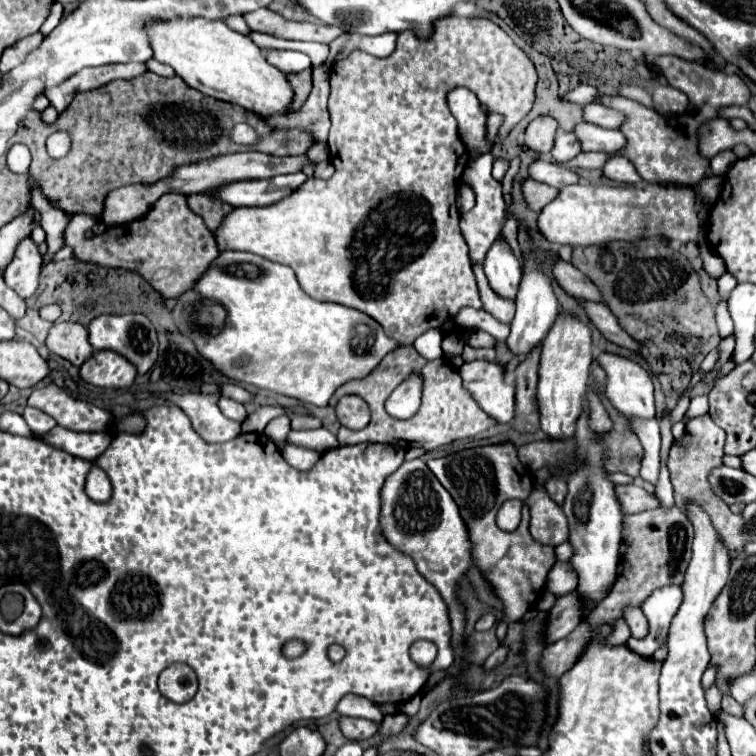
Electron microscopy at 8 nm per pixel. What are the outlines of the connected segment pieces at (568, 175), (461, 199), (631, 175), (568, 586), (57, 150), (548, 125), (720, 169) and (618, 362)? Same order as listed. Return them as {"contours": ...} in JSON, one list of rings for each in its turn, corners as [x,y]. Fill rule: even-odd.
{"contours":[[[[534,161],[530,165],[530,177],[534,181],[540,181],[540,183],[546,183],[546,185],[552,185],[556,189],[560,187],[566,187],[566,185],[574,185],[580,181],[578,173],[562,167],[562,165],[554,165],[554,163],[548,163],[548,161]]],[[[462,183],[462,187],[458,189],[456,203],[458,203],[458,207],[460,207],[462,213],[466,213],[466,211],[470,211],[474,207],[474,203],[476,203],[474,201],[474,193],[472,193],[472,189],[466,183]]],[[[624,155],[610,157],[602,171],[608,179],[612,179],[620,185],[638,185],[638,183],[642,183],[642,177],[638,175],[636,167]]],[[[558,561],[552,571],[548,573],[546,589],[552,591],[556,597],[562,597],[576,589],[576,575],[572,575],[572,567],[568,567],[568,561]]],[[[54,133],[48,137],[46,148],[52,158],[61,158],[70,150],[70,135],[68,133]]],[[[536,117],[524,133],[524,143],[528,149],[538,153],[550,153],[554,147],[554,135],[558,129],[558,121],[552,117]]],[[[732,149],[720,151],[716,157],[710,159],[710,171],[712,171],[714,175],[722,175],[722,173],[726,173],[726,171],[732,167],[734,161],[736,161],[736,155],[732,153]]],[[[600,353],[596,361],[606,371],[606,397],[612,401],[612,405],[618,411],[622,411],[628,419],[632,415],[640,415],[648,419],[654,417],[654,385],[650,373],[642,365],[614,353]]]]}

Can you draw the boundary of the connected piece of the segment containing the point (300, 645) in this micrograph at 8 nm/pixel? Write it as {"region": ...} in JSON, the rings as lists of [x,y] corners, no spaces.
{"region":[[[300,639],[288,641],[288,643],[284,645],[284,655],[286,655],[286,657],[300,657],[304,651],[306,651],[306,643],[300,641]]]}

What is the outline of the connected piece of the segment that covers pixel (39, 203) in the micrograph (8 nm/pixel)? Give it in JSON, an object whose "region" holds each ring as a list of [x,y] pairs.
{"region":[[[34,189],[34,191],[32,191],[32,201],[30,201],[30,205],[36,207],[36,209],[42,213],[40,225],[42,225],[44,231],[46,231],[46,243],[48,243],[48,251],[42,255],[42,263],[48,265],[48,263],[54,259],[54,255],[66,245],[66,243],[64,243],[64,225],[68,223],[68,219],[72,219],[72,215],[54,209],[54,207],[48,203],[48,199],[42,195],[40,189]]]}

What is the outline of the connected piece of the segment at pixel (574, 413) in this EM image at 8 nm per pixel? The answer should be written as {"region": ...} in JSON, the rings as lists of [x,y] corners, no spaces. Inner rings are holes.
{"region":[[[560,313],[560,319],[552,325],[542,341],[540,357],[540,381],[538,381],[538,403],[540,403],[540,427],[552,439],[572,437],[576,431],[576,419],[582,413],[582,403],[588,393],[592,355],[592,329],[590,323],[576,319],[570,313]]]}

